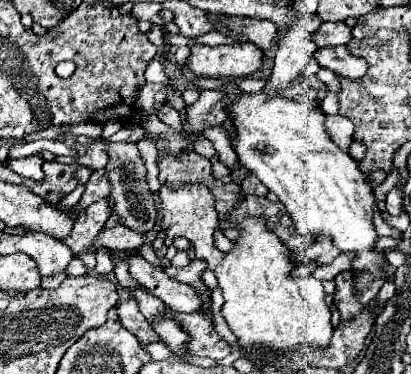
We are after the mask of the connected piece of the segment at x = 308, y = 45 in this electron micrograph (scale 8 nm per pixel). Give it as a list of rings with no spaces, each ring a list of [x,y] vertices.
[[[302,16],[278,42],[278,52],[274,56],[274,68],[272,74],[266,80],[266,86],[262,88],[262,94],[270,98],[282,96],[280,92],[290,88],[292,82],[298,78],[298,74],[304,70],[308,60],[316,52],[314,44],[314,32],[322,20],[318,16]]]

